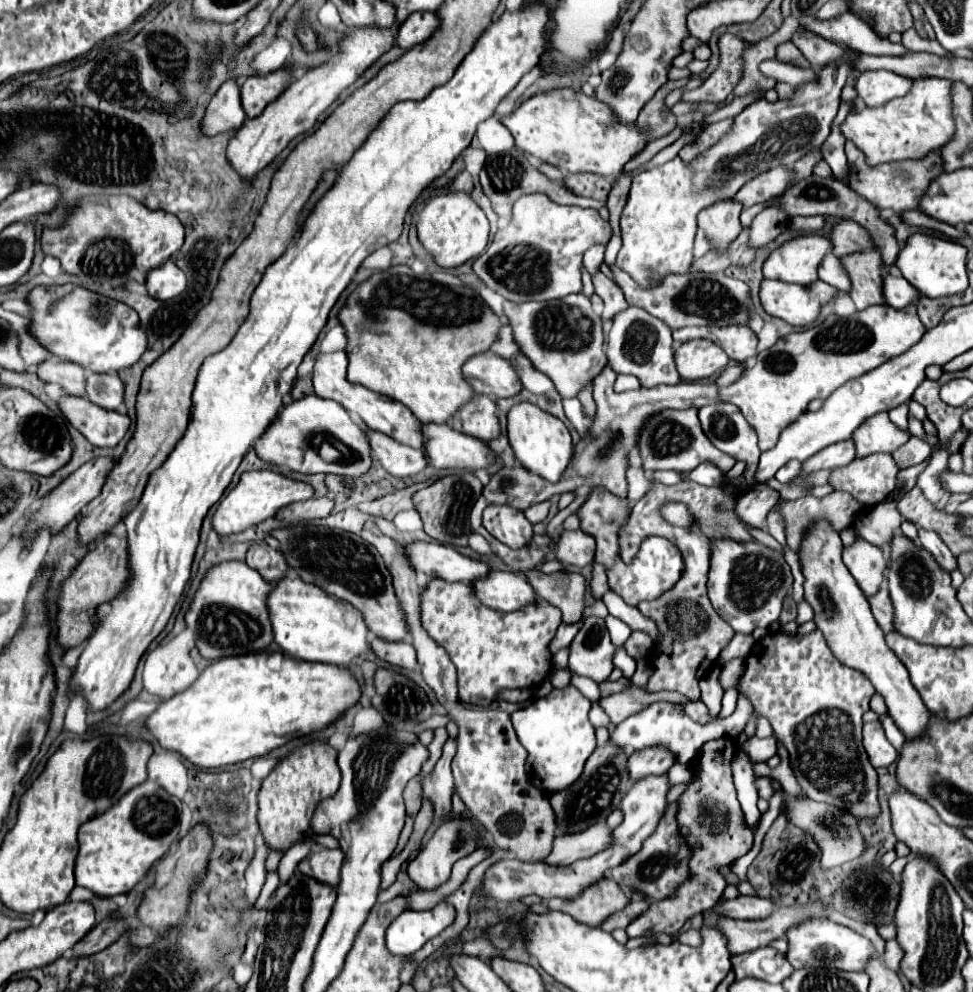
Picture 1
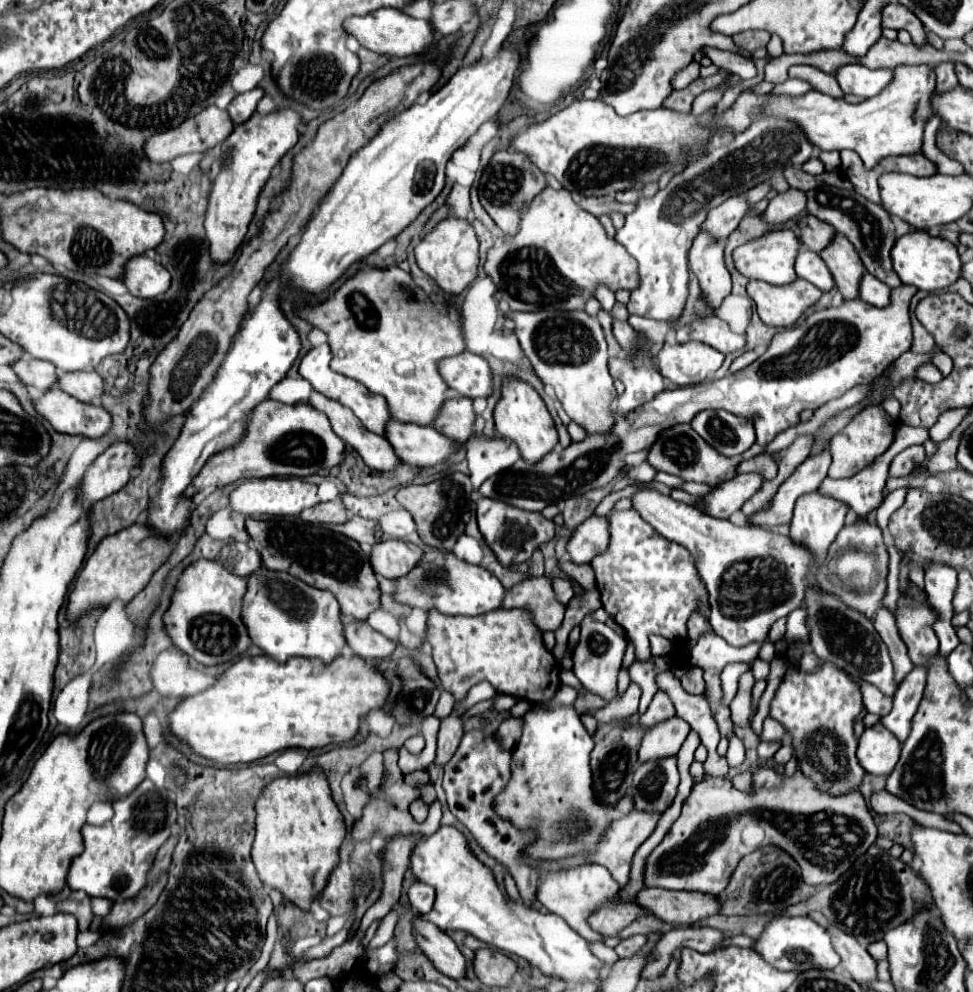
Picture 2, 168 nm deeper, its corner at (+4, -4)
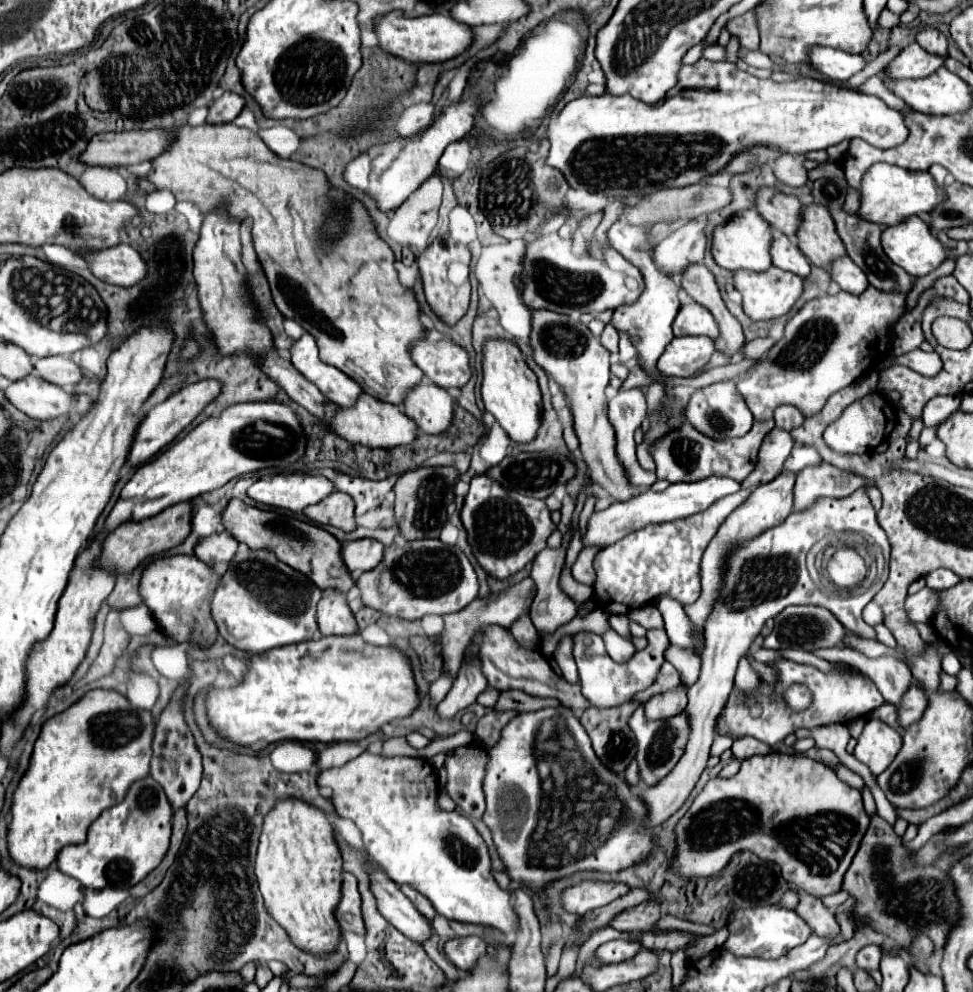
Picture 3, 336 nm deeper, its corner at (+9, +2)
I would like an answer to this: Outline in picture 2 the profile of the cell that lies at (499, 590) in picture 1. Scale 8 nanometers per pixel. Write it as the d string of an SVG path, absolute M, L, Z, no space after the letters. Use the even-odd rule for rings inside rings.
M439 553L433 561L423 559L411 575L405 575L397 581L397 601L411 607L421 607L425 611L439 609L445 615L485 615L503 605L505 587L501 581L483 567L469 565L457 559L453 553Z

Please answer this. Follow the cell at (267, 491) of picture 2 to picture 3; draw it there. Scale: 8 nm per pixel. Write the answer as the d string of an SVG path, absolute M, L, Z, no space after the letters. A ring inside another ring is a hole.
M278 473L258 479L248 489L248 495L258 503L300 513L332 491L334 483L322 475Z

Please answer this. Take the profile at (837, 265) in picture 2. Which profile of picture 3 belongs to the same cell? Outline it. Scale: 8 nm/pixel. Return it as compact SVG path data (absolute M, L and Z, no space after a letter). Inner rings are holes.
M806 205L806 209L802 209L802 225L798 225L798 233L794 237L800 251L816 267L828 269L836 257L846 255L826 205Z

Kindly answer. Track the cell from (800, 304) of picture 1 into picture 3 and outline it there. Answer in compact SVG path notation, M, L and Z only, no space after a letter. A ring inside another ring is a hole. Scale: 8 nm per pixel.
M770 267L762 273L746 271L746 269L734 271L732 283L734 283L734 289L740 291L740 295L742 295L744 313L754 321L768 321L768 319L776 319L776 317L786 315L790 311L790 307L794 305L794 301L802 293L802 277L798 277L790 271L782 271L778 267Z

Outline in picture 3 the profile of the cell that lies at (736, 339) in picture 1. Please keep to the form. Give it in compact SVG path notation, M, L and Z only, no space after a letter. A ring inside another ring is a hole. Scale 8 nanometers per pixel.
M698 303L682 305L678 311L678 317L674 321L674 335L708 335L712 339L718 337L718 327L714 317L708 313L706 307Z

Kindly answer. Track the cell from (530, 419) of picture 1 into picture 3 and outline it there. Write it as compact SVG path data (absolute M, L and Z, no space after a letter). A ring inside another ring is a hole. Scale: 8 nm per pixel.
M488 339L482 345L482 357L484 357L482 361L482 369L484 369L482 401L484 401L486 411L496 417L496 421L504 427L510 439L518 443L532 441L540 427L542 395L538 389L538 379L532 373L532 369L526 365L522 351L518 349L514 341Z

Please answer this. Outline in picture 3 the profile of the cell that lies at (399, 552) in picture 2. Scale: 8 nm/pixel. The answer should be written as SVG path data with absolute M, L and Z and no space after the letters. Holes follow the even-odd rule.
M358 539L358 541L346 541L342 543L342 561L346 561L346 569L356 577L360 573L354 571L370 571L378 565L382 559L384 545L374 539Z

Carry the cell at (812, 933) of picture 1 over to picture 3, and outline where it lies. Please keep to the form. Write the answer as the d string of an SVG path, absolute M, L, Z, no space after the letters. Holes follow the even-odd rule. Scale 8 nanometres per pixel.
M764 905L754 909L736 909L728 917L728 939L722 947L726 947L734 955L742 957L760 957L760 959L778 959L786 955L796 945L802 945L810 935L812 929L790 909L778 905Z

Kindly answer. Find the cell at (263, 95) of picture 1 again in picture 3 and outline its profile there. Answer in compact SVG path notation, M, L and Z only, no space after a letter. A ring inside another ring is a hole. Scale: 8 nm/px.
M226 91L222 97L212 101L208 107L208 123L230 123L236 119L236 115L242 111L244 99L238 97L236 93Z

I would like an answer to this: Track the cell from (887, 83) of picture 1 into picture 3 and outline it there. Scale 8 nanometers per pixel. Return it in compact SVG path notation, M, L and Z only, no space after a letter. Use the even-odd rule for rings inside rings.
M818 47L810 51L810 67L832 81L846 81L862 71L866 67L866 61L862 55L842 53L840 49L830 47Z

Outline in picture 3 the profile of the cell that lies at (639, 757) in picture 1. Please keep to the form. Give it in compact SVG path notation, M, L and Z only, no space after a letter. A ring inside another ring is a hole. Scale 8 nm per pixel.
M686 685L654 695L644 703L648 719L668 719L686 709Z

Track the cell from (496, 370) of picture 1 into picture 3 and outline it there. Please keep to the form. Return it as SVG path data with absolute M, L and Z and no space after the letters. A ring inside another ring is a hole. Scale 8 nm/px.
M416 341L414 349L410 349L410 357L422 373L442 389L458 389L472 377L468 353L452 341Z

